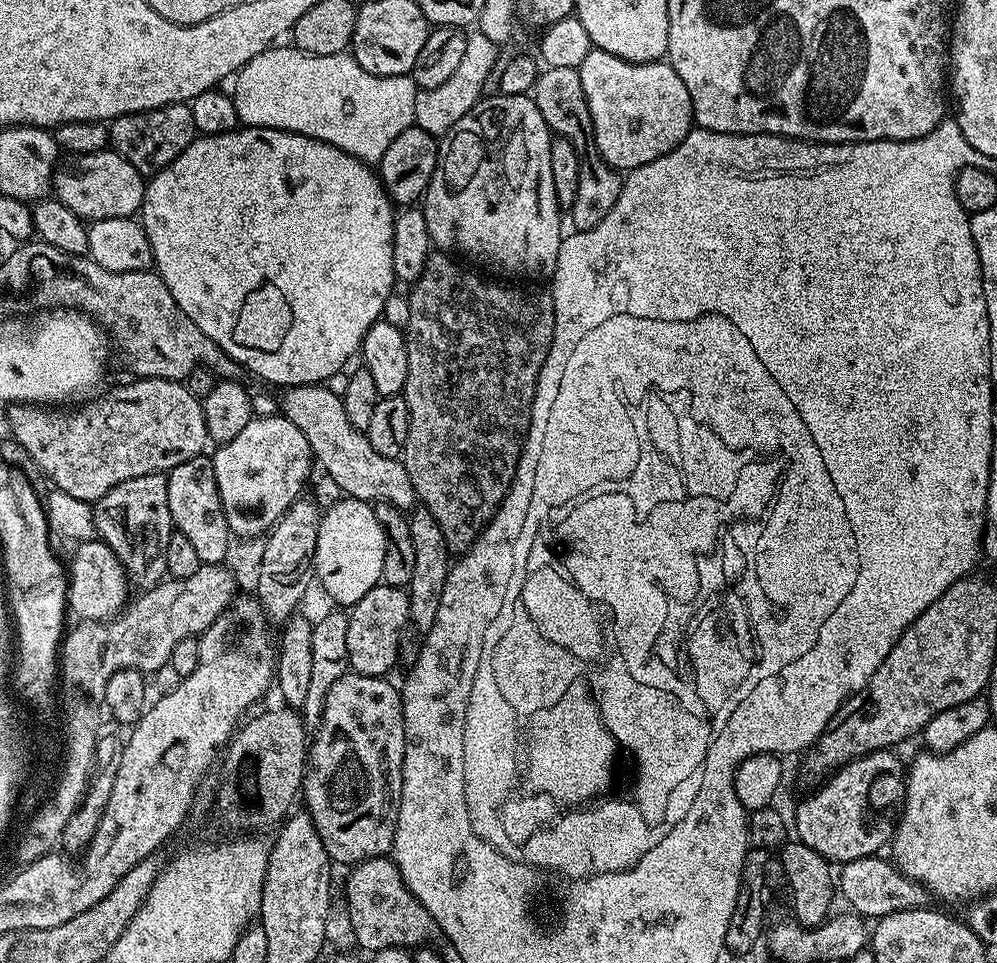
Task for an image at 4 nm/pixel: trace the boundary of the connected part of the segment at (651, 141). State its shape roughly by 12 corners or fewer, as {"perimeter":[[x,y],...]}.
{"perimeter":[[592,48],[595,151],[627,174],[692,131],[671,64]]}

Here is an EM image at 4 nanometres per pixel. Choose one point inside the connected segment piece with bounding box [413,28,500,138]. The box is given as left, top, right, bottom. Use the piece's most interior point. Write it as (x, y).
(437, 109)

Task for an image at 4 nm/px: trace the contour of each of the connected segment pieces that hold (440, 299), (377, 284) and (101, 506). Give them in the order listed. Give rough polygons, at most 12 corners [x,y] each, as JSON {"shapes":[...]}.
{"shapes":[[[439,250],[408,296],[402,463],[449,553],[509,499],[551,291]],[[197,135],[138,220],[245,373],[319,384],[397,283],[363,160]],[[130,478],[95,501],[96,536],[137,589],[165,579],[168,478]]]}

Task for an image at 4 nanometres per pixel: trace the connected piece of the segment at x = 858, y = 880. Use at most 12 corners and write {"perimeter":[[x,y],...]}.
{"perimeter":[[882,856],[841,865],[858,916],[923,908],[930,893]]}

